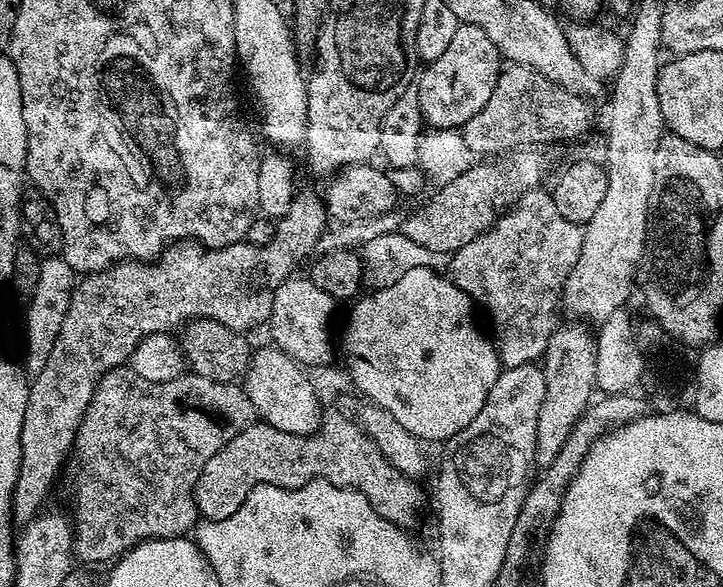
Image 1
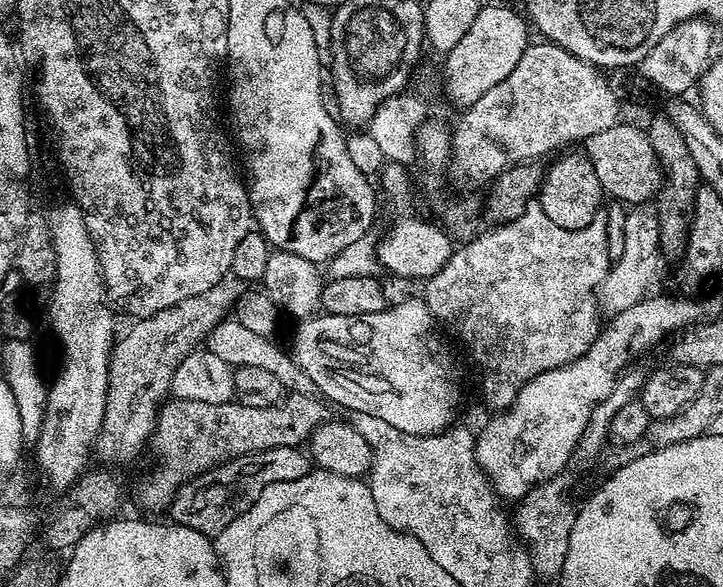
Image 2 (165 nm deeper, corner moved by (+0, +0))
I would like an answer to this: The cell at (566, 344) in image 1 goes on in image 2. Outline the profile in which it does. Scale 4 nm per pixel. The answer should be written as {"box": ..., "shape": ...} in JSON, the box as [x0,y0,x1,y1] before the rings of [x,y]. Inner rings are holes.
{"box":[596,208,660,316],"shape":[[[634,208],[624,220],[622,224],[622,252],[616,261],[611,263],[607,274],[603,276],[600,284],[596,285],[596,303],[601,313],[613,316],[620,313],[624,309],[644,298],[647,293],[647,286],[650,276],[655,272],[656,260],[660,258],[660,222],[659,217],[653,211],[646,208]]]}

